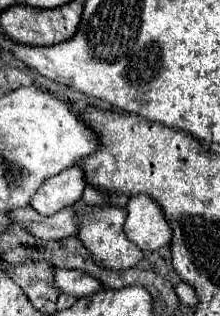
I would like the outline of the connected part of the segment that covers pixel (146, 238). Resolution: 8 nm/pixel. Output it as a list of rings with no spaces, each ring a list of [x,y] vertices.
[[[132,196],[128,206],[128,216],[124,222],[124,232],[128,240],[144,252],[154,252],[162,246],[168,246],[172,230],[160,210],[160,206],[150,200],[150,196]]]

